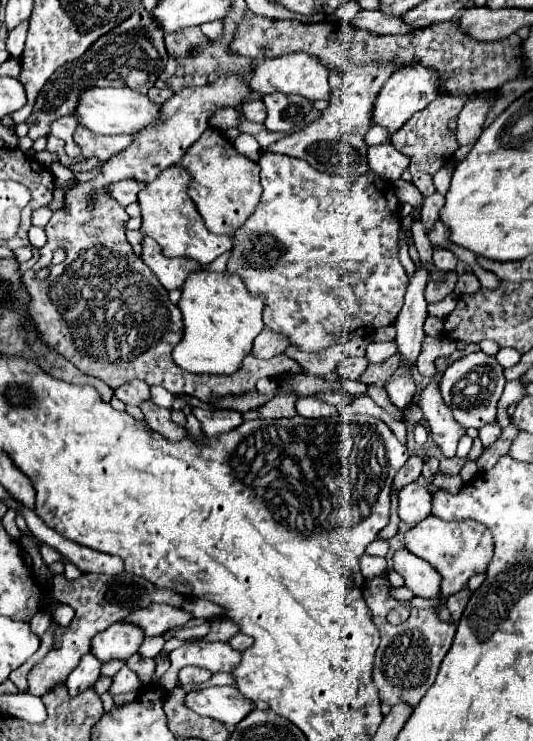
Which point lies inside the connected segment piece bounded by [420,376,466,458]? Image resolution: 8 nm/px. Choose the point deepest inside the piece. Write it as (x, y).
(446, 433)

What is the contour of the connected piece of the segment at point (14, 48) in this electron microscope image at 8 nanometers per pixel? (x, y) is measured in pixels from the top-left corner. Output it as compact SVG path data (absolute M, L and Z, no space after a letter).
M22 22L22 26L18 26L18 30L14 30L14 34L10 34L6 40L6 52L10 54L10 58L22 56L24 38L26 38L26 22Z

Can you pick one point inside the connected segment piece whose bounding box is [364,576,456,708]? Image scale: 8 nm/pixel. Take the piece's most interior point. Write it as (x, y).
(407, 662)

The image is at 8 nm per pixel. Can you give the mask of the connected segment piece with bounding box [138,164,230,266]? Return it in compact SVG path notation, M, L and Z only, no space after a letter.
M174 164L166 168L154 182L146 184L146 188L138 196L138 204L142 210L142 230L146 236L156 240L162 248L162 254L168 258L192 258L200 262L202 266L214 262L220 254L230 250L230 236L218 236L212 234L204 224L202 218L194 206L194 202L188 196L188 180L190 176L182 166Z

